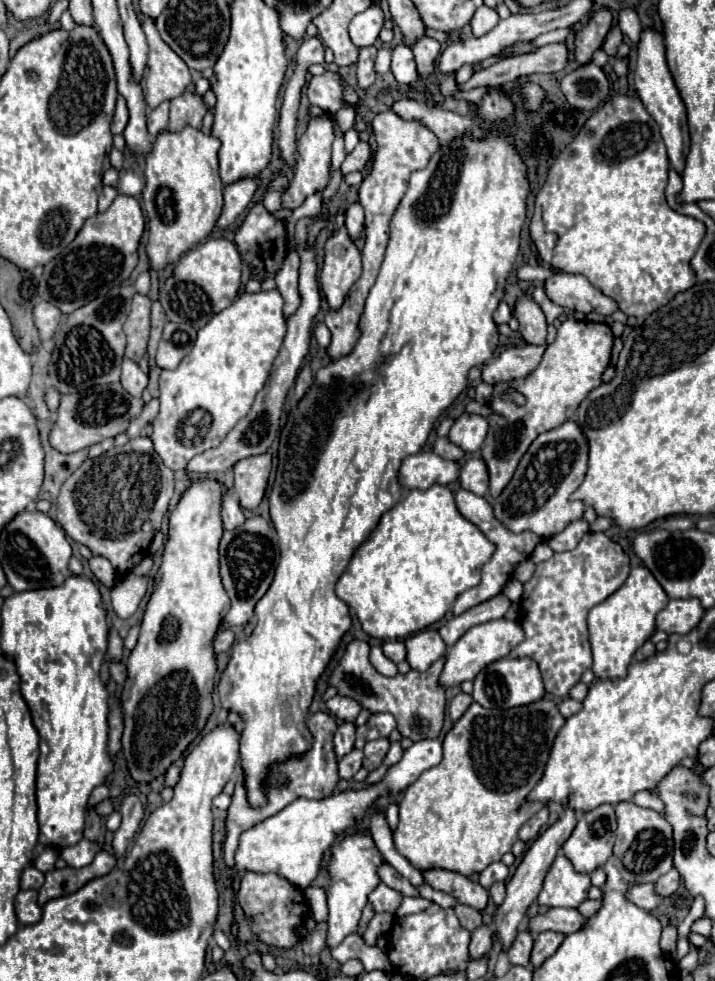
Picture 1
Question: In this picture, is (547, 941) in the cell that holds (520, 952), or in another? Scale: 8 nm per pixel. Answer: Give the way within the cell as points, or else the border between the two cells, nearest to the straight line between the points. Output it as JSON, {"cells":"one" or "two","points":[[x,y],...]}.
{"cells":"two","points":[[531,967],[530,958],[535,940],[534,936]]}

